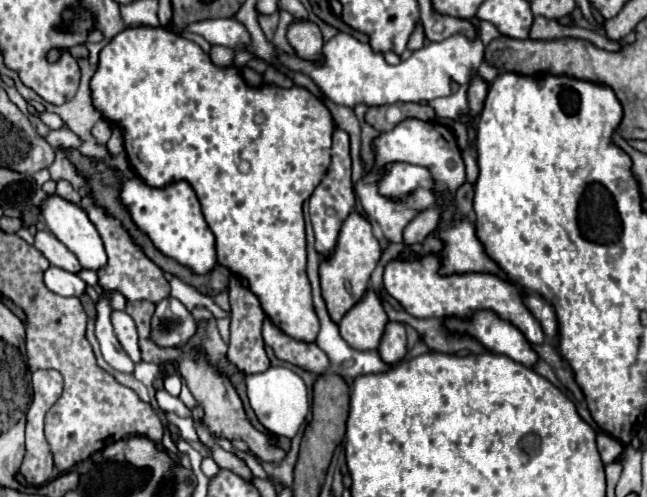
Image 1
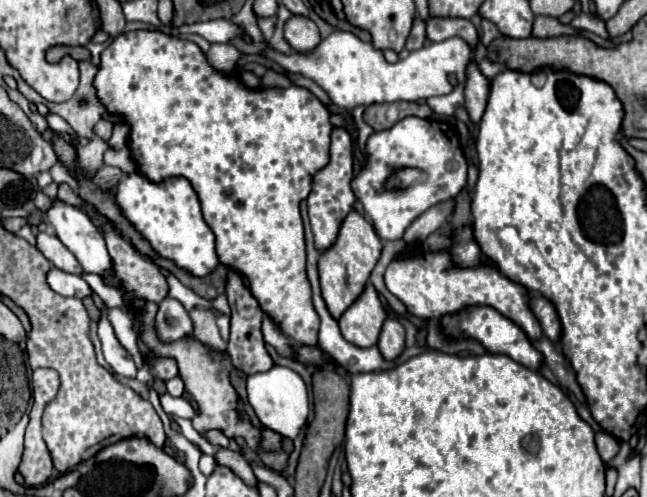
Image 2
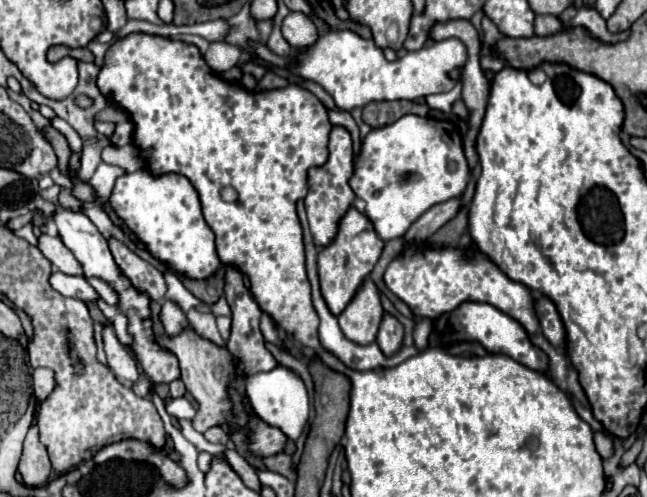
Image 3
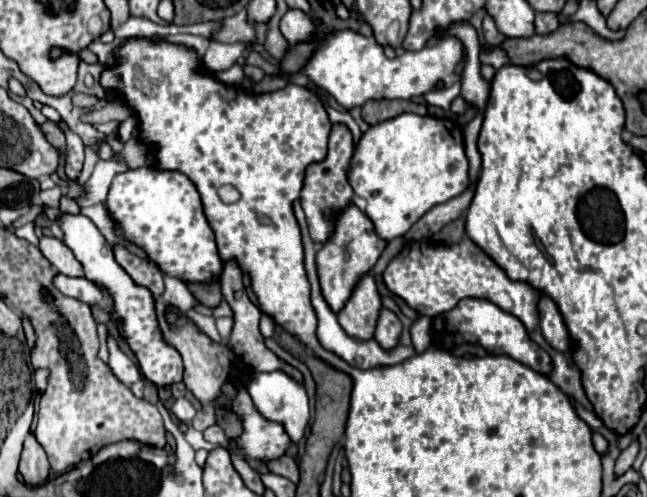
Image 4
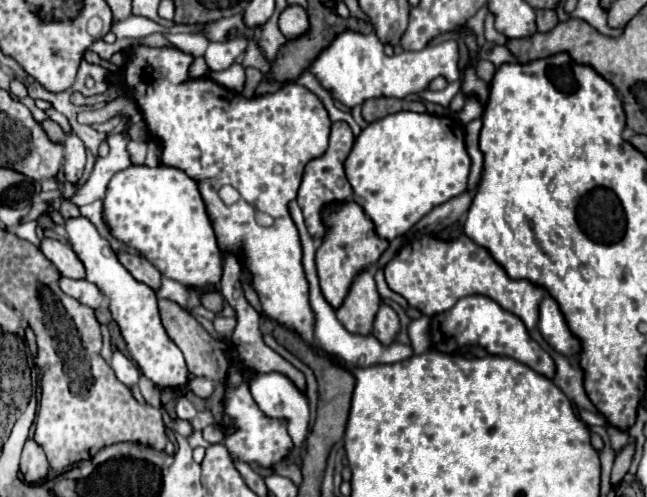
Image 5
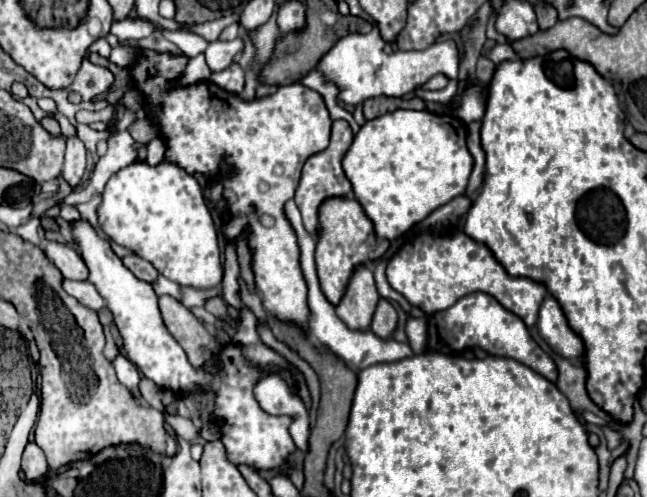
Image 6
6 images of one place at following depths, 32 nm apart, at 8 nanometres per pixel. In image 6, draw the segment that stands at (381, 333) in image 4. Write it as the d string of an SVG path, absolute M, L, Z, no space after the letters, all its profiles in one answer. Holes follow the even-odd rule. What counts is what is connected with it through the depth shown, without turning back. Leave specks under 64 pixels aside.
M384 298L378 302L378 308L376 308L376 314L372 318L372 332L378 336L378 338L392 338L394 330L396 330L396 324L398 324L398 316L396 316L396 310L392 308L390 302L386 302Z

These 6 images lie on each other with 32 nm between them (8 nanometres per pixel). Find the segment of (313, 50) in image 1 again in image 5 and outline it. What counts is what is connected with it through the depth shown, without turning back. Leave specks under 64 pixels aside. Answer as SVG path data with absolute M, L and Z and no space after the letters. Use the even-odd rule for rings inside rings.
M288 6L282 14L280 14L280 32L292 40L292 36L304 36L304 32L308 32L310 28L310 20L304 8L300 6Z

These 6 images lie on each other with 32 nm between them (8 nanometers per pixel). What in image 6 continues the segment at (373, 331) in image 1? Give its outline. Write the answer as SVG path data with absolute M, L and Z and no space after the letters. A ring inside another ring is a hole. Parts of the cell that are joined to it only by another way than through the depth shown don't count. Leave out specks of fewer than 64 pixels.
M360 266L352 274L346 294L342 302L336 306L336 314L350 330L366 332L370 330L372 312L376 312L378 300L380 294L376 290L370 266Z

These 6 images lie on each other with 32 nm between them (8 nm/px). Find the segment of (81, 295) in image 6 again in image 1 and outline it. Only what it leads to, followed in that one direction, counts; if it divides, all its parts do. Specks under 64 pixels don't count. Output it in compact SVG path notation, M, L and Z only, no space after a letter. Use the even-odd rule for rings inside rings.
M50 266L44 272L44 284L48 290L60 294L60 296L82 296L86 292L86 282L80 280L72 272L64 272L62 268Z

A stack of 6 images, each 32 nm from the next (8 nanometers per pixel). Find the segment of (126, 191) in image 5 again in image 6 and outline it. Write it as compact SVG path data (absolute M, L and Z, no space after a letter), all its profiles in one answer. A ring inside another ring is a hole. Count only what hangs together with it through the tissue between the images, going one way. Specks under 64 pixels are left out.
M132 162L130 166L118 170L106 184L102 194L102 204L98 208L100 226L104 232L118 244L134 250L140 258L154 264L154 268L178 282L180 286L192 288L214 288L222 280L222 258L220 258L220 244L214 218L204 202L200 184L194 176L186 174L176 164L160 162L158 166L148 166L146 162Z

